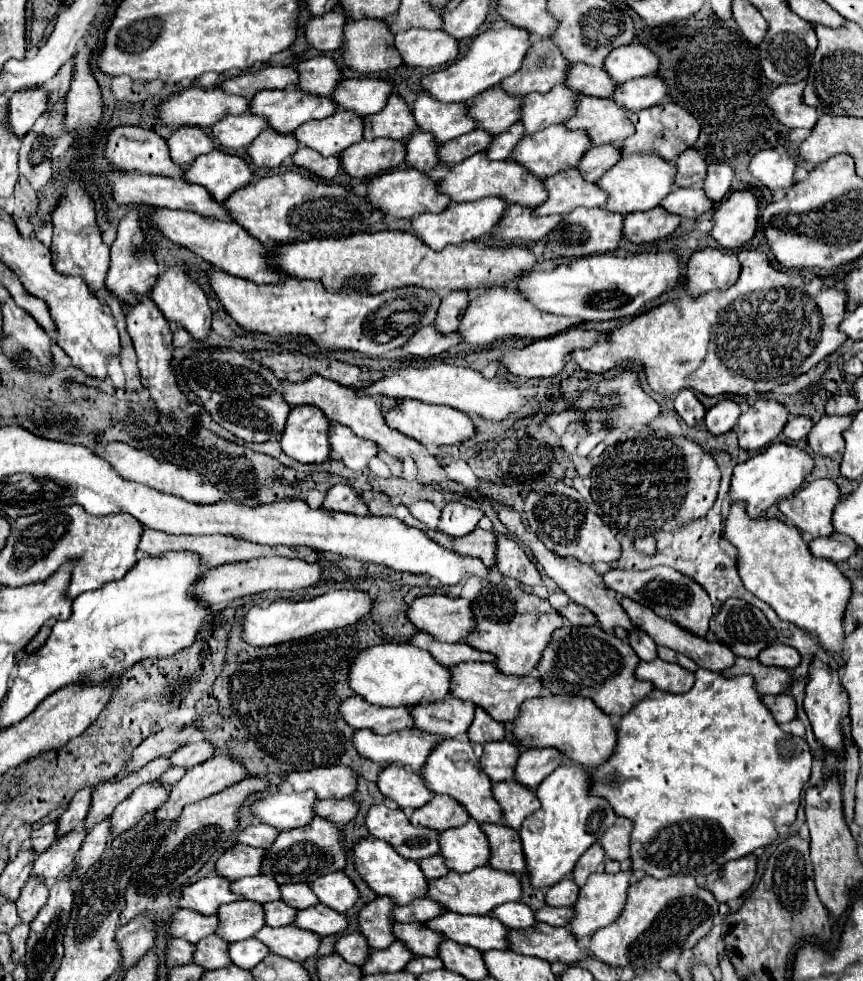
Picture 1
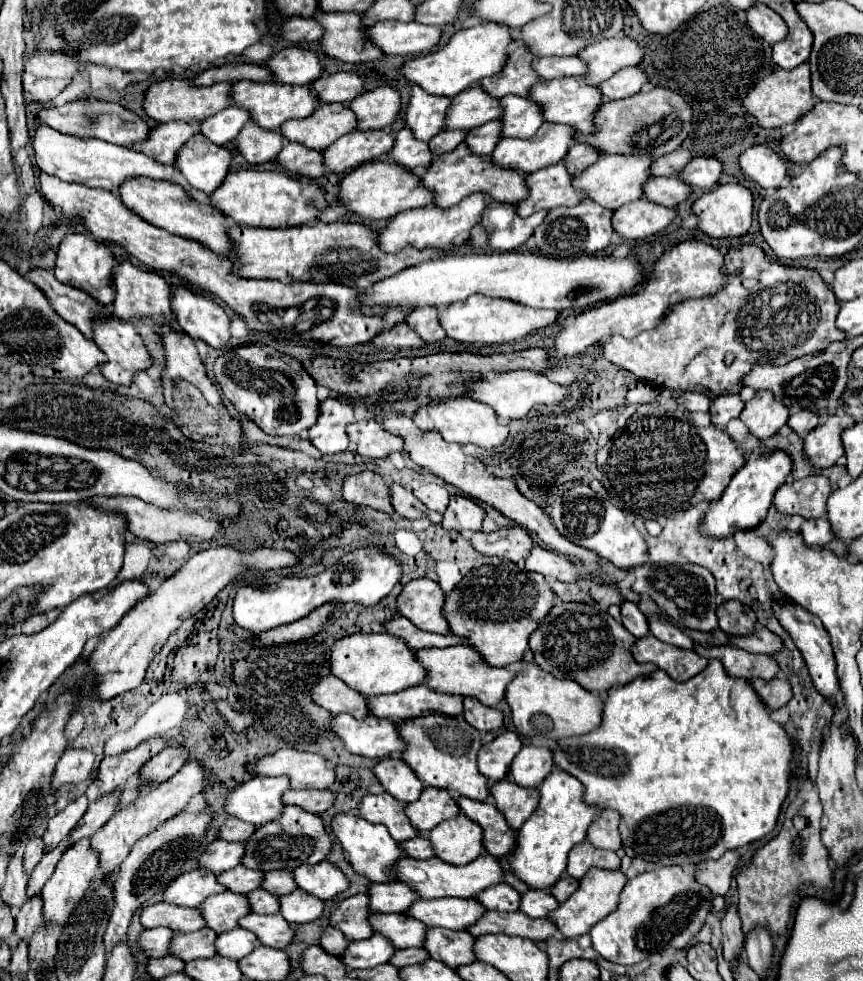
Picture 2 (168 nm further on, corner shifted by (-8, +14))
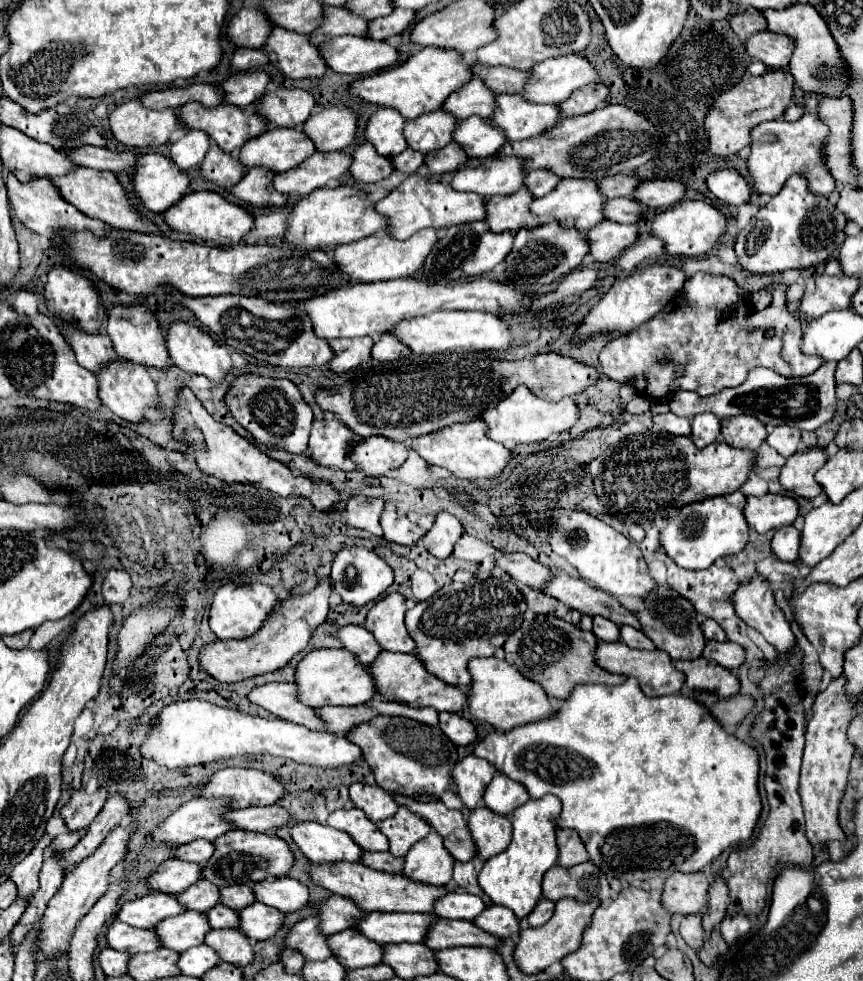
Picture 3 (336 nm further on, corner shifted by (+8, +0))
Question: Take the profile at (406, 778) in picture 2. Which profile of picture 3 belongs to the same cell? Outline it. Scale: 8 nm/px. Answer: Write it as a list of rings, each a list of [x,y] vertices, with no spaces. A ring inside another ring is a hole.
[[[350,784],[350,798],[356,808],[362,808],[372,822],[382,822],[396,814],[398,804],[390,792],[384,792],[378,784]]]

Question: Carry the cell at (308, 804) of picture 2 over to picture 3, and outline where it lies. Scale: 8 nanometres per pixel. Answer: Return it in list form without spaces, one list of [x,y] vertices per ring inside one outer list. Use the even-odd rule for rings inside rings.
[[[274,804],[274,806],[248,806],[248,808],[232,810],[224,814],[224,818],[242,830],[276,834],[278,828],[282,828],[292,820],[292,814],[288,808]]]

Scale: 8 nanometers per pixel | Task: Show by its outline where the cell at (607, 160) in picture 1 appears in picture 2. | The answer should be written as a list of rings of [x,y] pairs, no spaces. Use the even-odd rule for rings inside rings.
[[[572,144],[568,148],[568,154],[564,156],[564,164],[568,166],[568,172],[570,174],[580,174],[582,170],[586,170],[592,162],[596,162],[600,158],[600,154],[592,148],[592,146],[586,146],[586,144]]]

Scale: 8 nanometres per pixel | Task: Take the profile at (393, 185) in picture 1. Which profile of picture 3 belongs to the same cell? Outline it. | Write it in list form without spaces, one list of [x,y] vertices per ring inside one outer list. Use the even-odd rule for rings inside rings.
[[[352,186],[318,188],[316,192],[308,194],[294,206],[284,238],[286,242],[292,242],[294,246],[304,250],[324,248],[324,246],[334,250],[344,242],[354,242],[354,240],[372,236],[380,230],[386,230],[388,224],[390,224],[388,218],[376,212],[374,202],[368,198],[366,192]]]

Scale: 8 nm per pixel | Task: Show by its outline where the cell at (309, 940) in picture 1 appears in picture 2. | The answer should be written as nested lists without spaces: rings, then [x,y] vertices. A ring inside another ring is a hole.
[[[248,914],[240,918],[240,928],[256,934],[260,944],[270,948],[284,948],[294,938],[294,926],[288,924],[280,914],[264,916],[264,914]]]

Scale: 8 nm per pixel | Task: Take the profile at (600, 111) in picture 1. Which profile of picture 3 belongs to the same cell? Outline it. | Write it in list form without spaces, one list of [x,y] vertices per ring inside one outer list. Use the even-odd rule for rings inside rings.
[[[500,94],[492,122],[498,124],[508,140],[526,140],[554,128],[560,118],[558,104],[532,104],[520,94]]]

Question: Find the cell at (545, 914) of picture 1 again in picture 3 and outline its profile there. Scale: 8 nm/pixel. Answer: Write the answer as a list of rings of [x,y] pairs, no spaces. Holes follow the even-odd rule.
[[[488,906],[474,922],[498,938],[510,938],[520,932],[520,918],[504,906]]]

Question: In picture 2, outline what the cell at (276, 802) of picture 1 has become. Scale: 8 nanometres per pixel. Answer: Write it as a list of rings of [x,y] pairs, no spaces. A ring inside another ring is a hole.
[[[256,776],[226,796],[224,812],[242,822],[262,826],[280,816],[284,808],[280,796],[284,790],[288,790],[288,778]]]

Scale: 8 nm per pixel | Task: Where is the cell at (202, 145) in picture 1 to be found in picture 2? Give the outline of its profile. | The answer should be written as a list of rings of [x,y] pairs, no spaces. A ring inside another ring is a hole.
[[[168,122],[168,124],[156,124],[152,128],[152,134],[140,146],[132,146],[136,152],[142,152],[150,156],[152,160],[160,164],[172,164],[176,158],[178,148],[200,132],[200,122]]]

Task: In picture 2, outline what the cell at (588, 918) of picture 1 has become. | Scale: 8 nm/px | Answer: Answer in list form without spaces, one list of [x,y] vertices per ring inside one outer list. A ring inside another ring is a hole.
[[[592,868],[580,880],[578,890],[566,902],[562,902],[552,914],[548,914],[548,920],[554,922],[554,926],[562,932],[564,938],[576,938],[576,936],[588,934],[594,924],[598,924],[602,918],[606,918],[610,912],[616,910],[618,894],[622,892],[624,884],[626,884],[626,876],[620,870],[618,872],[608,872],[608,870]]]

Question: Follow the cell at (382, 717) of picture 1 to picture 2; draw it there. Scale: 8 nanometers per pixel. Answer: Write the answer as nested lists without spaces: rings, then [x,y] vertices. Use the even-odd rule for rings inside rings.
[[[334,676],[316,680],[308,688],[308,694],[312,702],[316,702],[318,706],[324,706],[324,710],[328,710],[334,716],[340,712],[346,712],[346,714],[352,714],[354,718],[366,718],[370,714],[366,706],[366,698],[356,690],[348,688],[342,680]]]

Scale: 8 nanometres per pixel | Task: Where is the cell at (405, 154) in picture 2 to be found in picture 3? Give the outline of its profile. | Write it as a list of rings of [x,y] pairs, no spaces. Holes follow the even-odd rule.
[[[370,142],[360,144],[352,154],[352,158],[354,162],[352,162],[350,174],[362,182],[380,182],[396,170],[392,160],[386,156],[380,156]]]

